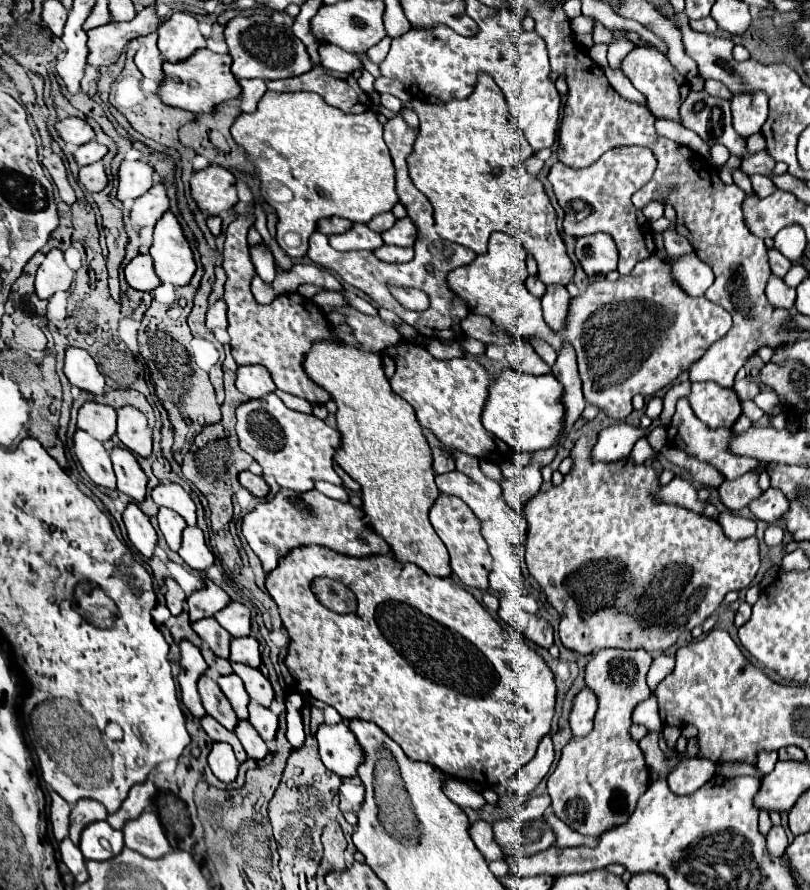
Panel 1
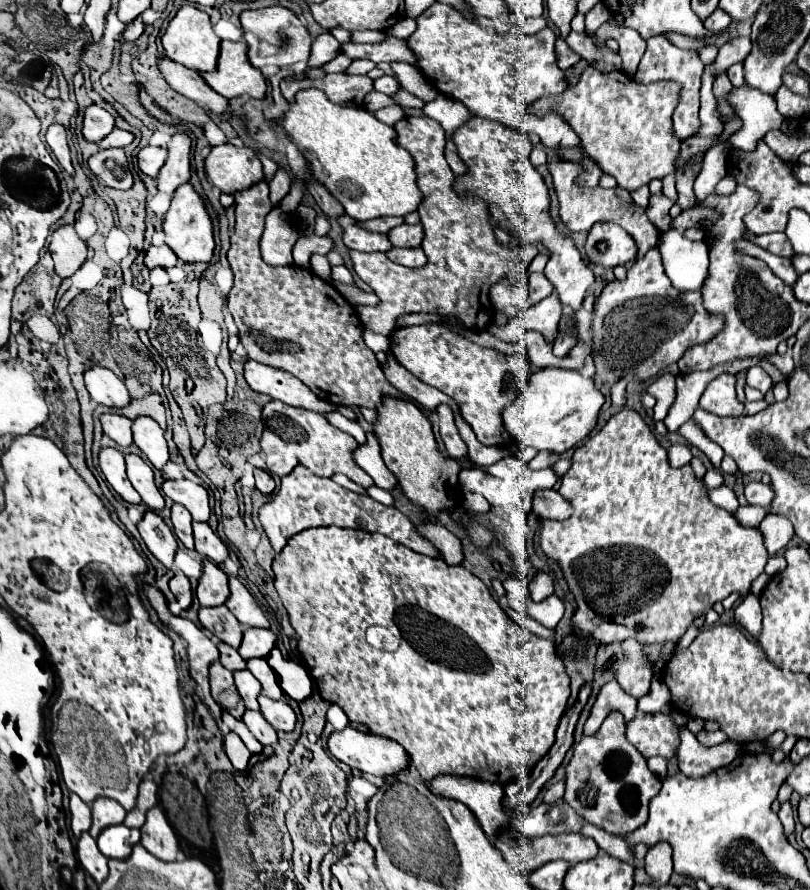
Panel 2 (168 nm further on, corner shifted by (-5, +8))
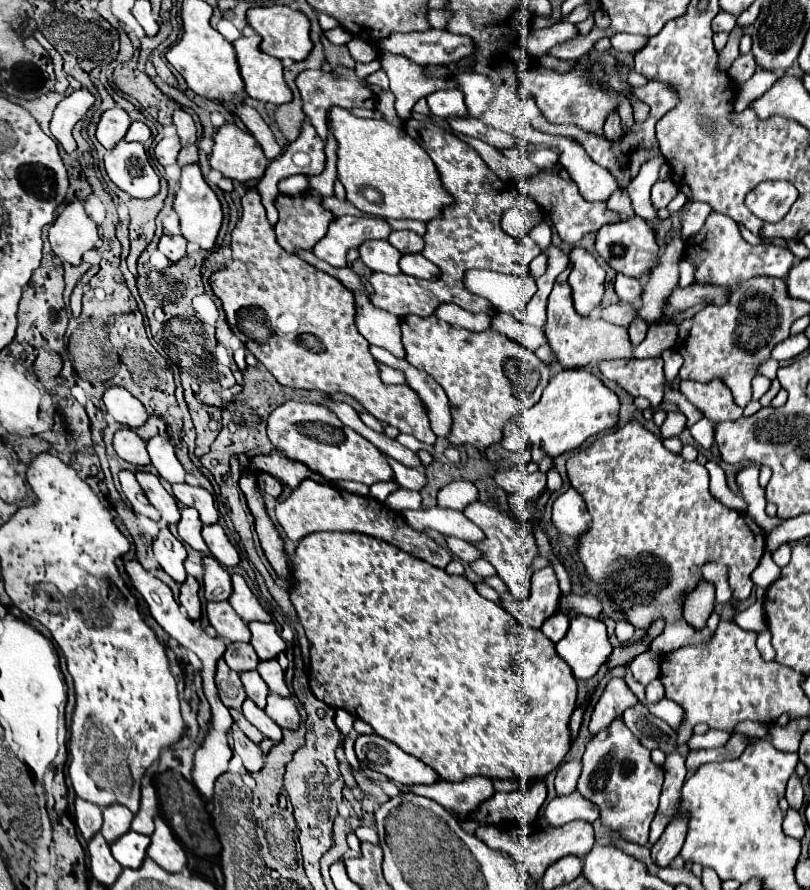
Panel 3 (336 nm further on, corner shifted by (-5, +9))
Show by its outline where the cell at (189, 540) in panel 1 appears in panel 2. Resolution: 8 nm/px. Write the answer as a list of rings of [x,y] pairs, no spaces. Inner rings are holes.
[[[193,523],[193,533],[195,533],[195,551],[209,557],[213,563],[221,565],[229,551],[227,545],[217,537],[217,533],[209,527],[209,523]]]

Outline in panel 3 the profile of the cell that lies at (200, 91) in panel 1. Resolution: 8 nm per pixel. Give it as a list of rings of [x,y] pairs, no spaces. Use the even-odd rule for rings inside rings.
[[[257,34],[233,42],[245,92],[255,100],[281,106],[291,100],[291,90],[283,80],[281,60],[263,54],[259,50],[259,42]]]

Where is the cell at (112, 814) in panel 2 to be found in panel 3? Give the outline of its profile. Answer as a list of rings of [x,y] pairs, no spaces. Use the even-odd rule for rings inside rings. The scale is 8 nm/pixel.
[[[111,804],[103,808],[103,826],[101,826],[103,838],[109,844],[115,842],[119,836],[123,836],[129,830],[131,820],[133,820],[133,814],[121,804]]]

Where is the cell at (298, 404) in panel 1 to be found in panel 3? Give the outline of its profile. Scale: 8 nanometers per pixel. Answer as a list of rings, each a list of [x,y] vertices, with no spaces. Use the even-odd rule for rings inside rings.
[[[387,458],[387,462],[389,462],[399,486],[409,488],[409,490],[419,490],[425,484],[425,474],[419,472],[417,468],[409,468],[409,466],[393,460],[393,458]]]

